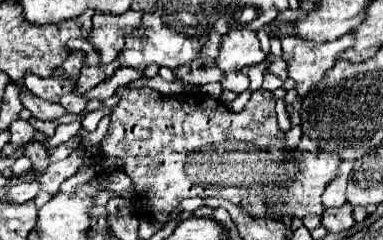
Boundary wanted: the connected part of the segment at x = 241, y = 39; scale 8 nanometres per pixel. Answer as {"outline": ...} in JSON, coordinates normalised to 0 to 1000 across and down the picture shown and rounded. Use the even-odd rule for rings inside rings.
{"outline":[[[606,121],[580,154],[574,221],[564,238],[564,279],[580,296],[611,296],[632,279],[674,271],[695,246],[679,204],[679,171],[653,121]]]}

